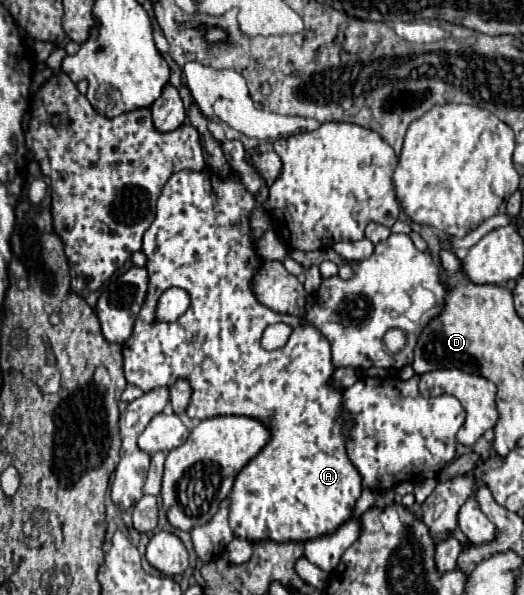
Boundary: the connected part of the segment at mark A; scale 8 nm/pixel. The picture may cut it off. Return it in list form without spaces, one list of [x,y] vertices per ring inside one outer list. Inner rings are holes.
[[[205,169],[205,171],[179,171],[175,175],[169,177],[167,185],[163,187],[159,199],[157,199],[157,211],[155,211],[155,221],[151,223],[151,227],[147,229],[145,237],[143,237],[143,251],[147,255],[147,271],[149,271],[149,293],[147,293],[147,299],[137,315],[137,321],[135,321],[135,329],[133,329],[133,335],[129,337],[129,341],[123,343],[123,359],[125,359],[125,379],[137,387],[141,387],[143,391],[153,391],[157,387],[163,387],[163,385],[173,385],[175,379],[189,379],[191,387],[193,387],[193,397],[191,397],[191,407],[187,407],[187,415],[191,419],[207,419],[207,417],[215,417],[215,415],[249,415],[253,413],[253,417],[261,419],[269,429],[271,429],[271,441],[263,447],[263,451],[251,459],[243,469],[241,473],[237,475],[235,479],[235,485],[233,485],[233,491],[229,495],[231,499],[231,513],[229,513],[229,525],[233,529],[233,533],[241,539],[247,539],[247,541],[261,541],[261,539],[271,539],[271,541],[277,541],[277,543],[285,543],[285,541],[309,541],[309,539],[315,539],[315,537],[321,537],[321,535],[331,535],[335,529],[339,529],[345,521],[351,519],[353,515],[353,509],[355,509],[355,501],[359,499],[361,495],[361,475],[359,471],[355,469],[355,465],[349,461],[347,457],[347,449],[345,449],[345,431],[347,431],[347,425],[343,425],[343,407],[341,407],[341,391],[329,387],[329,379],[333,375],[333,363],[331,363],[331,347],[327,343],[327,339],[323,339],[323,335],[319,333],[317,327],[313,325],[305,325],[299,317],[291,317],[291,315],[281,315],[281,313],[275,313],[267,307],[263,307],[253,291],[251,291],[251,279],[255,275],[255,271],[261,267],[263,259],[257,257],[255,253],[255,247],[253,247],[253,239],[251,239],[251,231],[249,231],[249,215],[251,211],[255,209],[255,197],[249,195],[239,179],[237,173],[233,173],[231,177],[227,179],[221,179],[217,173],[213,173],[211,169]],[[169,287],[181,287],[185,291],[189,291],[191,295],[191,305],[189,309],[175,321],[175,323],[153,323],[155,321],[155,307],[157,307],[157,301],[161,297],[161,293]],[[271,323],[287,323],[293,327],[293,333],[289,337],[289,341],[285,343],[285,347],[281,349],[275,349],[275,351],[265,351],[259,343],[263,331],[267,325]]]

